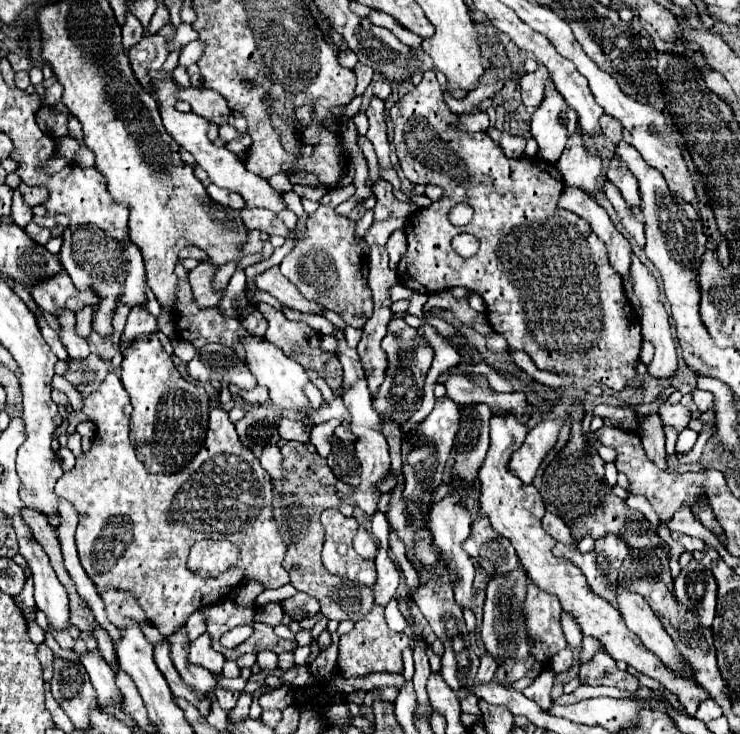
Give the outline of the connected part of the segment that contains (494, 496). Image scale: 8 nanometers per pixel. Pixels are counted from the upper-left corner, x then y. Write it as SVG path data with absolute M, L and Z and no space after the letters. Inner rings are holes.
M493 416L490 420L490 439L491 448L487 452L487 458L479 470L479 482L481 482L481 510L485 510L485 514L489 516L493 528L509 538L509 542L513 544L519 562L523 564L523 568L527 570L529 578L547 594L553 594L559 598L563 610L575 618L575 622L581 626L583 636L591 636L597 638L603 646L603 650L613 656L615 660L623 660L629 666L637 668L639 672L651 676L653 680L661 682L669 692L673 692L679 702L685 706L687 712L697 712L699 702L705 698L711 698L709 692L705 688L701 688L695 682L695 674L691 664L683 664L683 672L687 676L683 676L683 672L675 672L669 670L657 656L653 656L653 652L649 652L641 640L637 640L637 636L633 636L633 632L629 632L629 628L625 628L625 622L621 620L619 612L601 596L597 596L585 582L583 572L571 564L565 558L555 558L553 556L553 546L555 540L541 528L541 518L545 514L545 504L537 492L535 486L525 486L521 480L517 480L517 476L513 476L507 468L509 456L523 444L525 436L527 436L527 428L513 416Z

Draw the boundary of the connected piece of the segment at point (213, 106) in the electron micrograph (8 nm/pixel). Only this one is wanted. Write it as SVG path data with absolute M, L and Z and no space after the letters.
M177 86L175 98L189 102L191 112L195 112L197 116L205 116L209 122L215 122L215 124L227 124L227 118L231 114L227 100L219 92L209 90L209 88L195 88L195 86L181 88L181 86Z

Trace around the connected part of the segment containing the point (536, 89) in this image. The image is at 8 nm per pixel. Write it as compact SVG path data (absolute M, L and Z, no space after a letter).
M539 66L535 72L521 76L519 86L521 86L521 96L523 104L529 108L537 108L543 100L543 90L545 90L545 80L549 80L549 70L545 66Z

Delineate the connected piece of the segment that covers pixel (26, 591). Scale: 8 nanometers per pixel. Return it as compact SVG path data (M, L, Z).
M29 575L29 578L26 579L23 590L20 592L19 595L15 597L15 599L18 605L20 606L25 618L28 618L32 614L36 606L34 600L32 575Z

